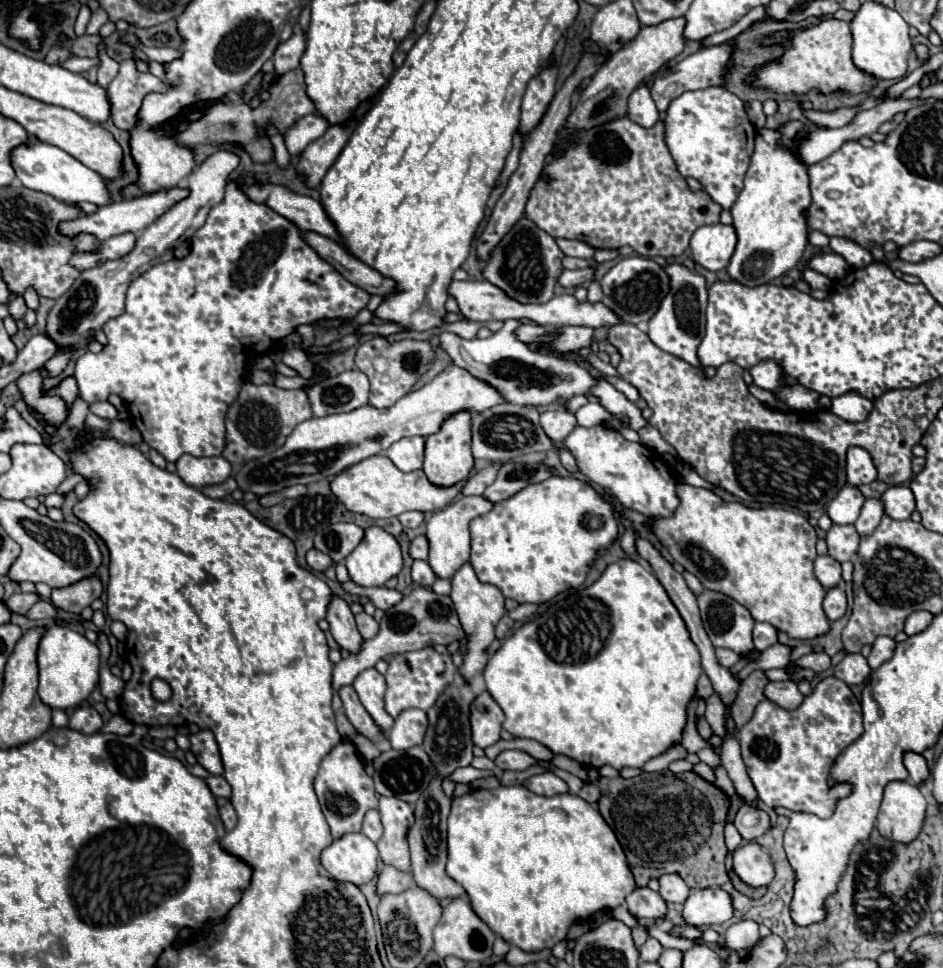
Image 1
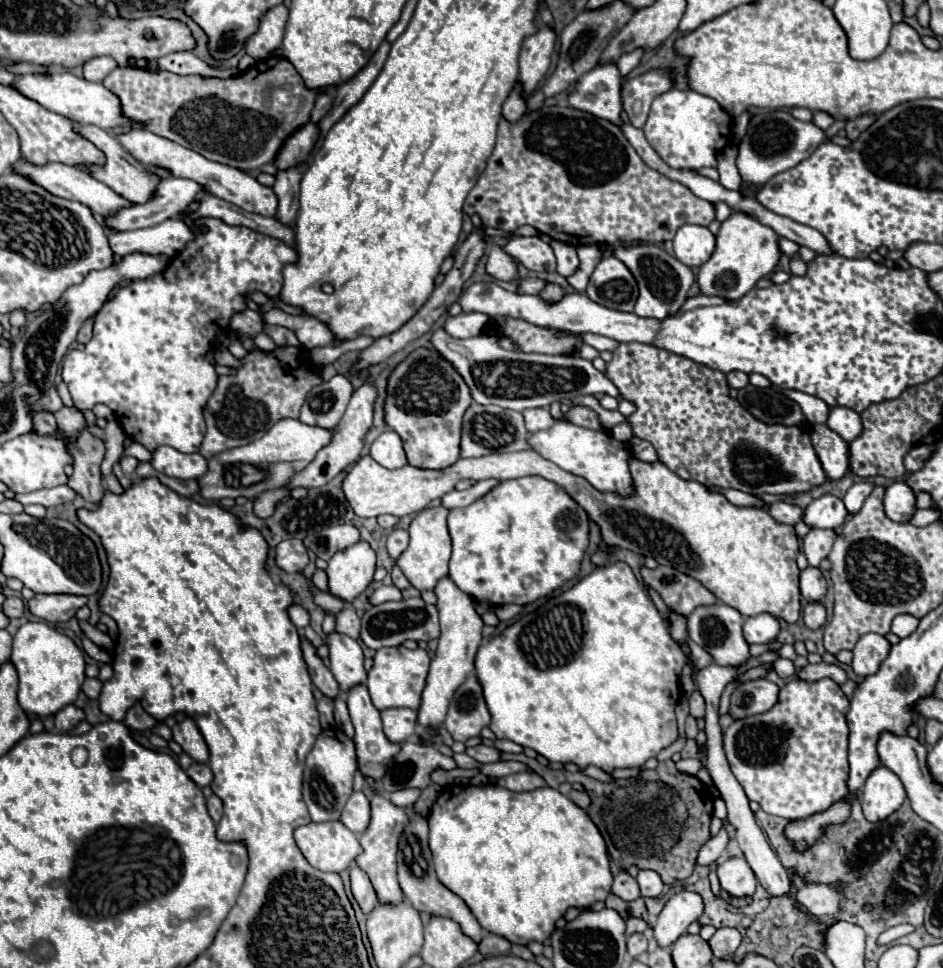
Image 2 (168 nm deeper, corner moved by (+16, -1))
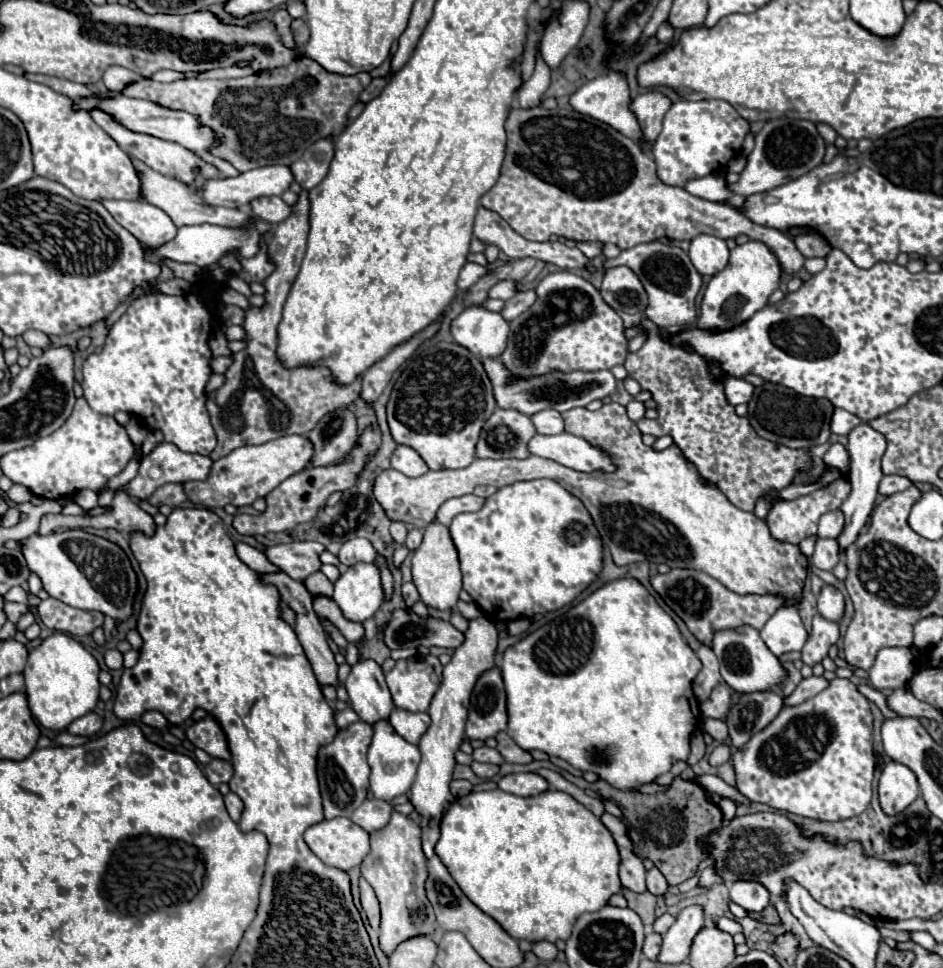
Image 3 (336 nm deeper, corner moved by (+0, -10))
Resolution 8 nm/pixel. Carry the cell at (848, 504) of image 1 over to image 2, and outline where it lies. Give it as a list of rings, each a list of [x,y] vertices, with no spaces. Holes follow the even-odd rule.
[[[822,495],[816,501],[812,501],[804,511],[804,521],[810,527],[822,527],[822,529],[838,529],[846,521],[846,507],[844,501],[836,495]]]

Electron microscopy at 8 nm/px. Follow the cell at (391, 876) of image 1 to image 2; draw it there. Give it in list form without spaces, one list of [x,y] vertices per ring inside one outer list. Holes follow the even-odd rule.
[[[356,863],[350,865],[350,881],[352,881],[352,895],[354,895],[354,899],[358,901],[360,909],[368,915],[376,907],[378,895],[374,891],[368,875]]]

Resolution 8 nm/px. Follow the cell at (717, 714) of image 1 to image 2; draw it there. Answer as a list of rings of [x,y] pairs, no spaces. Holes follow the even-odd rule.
[[[694,691],[688,701],[690,701],[690,715],[696,719],[702,719],[704,717],[704,699],[700,697],[700,693]]]

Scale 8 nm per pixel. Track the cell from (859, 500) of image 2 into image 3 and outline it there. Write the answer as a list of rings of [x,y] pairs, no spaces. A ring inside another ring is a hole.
[[[888,474],[888,476],[884,476],[884,478],[880,480],[878,492],[884,494],[884,496],[890,496],[890,494],[896,494],[896,492],[900,492],[900,490],[904,490],[904,488],[910,488],[910,486],[912,486],[912,482],[910,482],[906,476]]]

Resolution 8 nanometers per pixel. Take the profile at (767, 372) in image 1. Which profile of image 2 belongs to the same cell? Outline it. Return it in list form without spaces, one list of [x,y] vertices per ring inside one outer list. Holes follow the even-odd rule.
[[[732,371],[726,377],[728,377],[728,385],[734,389],[742,389],[744,385],[748,385],[748,375],[742,371]]]

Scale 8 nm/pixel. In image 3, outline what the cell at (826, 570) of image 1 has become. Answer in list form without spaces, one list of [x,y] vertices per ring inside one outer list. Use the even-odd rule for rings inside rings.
[[[824,586],[818,594],[818,612],[832,622],[840,622],[844,616],[844,596],[834,586]]]

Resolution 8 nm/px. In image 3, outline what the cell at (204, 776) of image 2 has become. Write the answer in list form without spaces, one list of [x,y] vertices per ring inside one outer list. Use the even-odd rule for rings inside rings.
[[[212,758],[210,764],[204,766],[204,774],[212,784],[220,784],[220,782],[228,782],[232,778],[232,764],[228,760],[220,760],[220,758]]]

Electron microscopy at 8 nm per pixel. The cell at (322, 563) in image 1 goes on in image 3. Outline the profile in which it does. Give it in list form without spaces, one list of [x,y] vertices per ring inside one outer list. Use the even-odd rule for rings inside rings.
[[[290,542],[290,544],[276,544],[264,548],[266,558],[274,566],[278,566],[288,576],[300,582],[304,582],[310,574],[320,570],[322,552],[324,546],[320,542]]]

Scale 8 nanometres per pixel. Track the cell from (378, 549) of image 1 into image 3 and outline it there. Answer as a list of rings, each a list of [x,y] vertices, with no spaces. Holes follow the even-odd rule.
[[[360,562],[350,566],[334,582],[334,602],[342,614],[352,622],[364,622],[374,616],[384,600],[380,586],[380,572],[374,564]]]

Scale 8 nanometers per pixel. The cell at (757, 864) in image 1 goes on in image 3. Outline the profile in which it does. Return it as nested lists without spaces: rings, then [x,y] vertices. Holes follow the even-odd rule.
[[[740,880],[730,886],[730,900],[748,912],[762,912],[770,902],[770,894],[760,886],[760,882]]]

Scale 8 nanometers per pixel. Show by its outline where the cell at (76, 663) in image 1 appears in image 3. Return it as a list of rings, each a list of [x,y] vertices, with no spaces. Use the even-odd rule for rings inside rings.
[[[52,634],[44,638],[44,642],[30,650],[24,680],[26,680],[26,698],[32,716],[50,730],[66,730],[66,726],[92,712],[99,700],[100,667],[96,658],[84,650],[74,638],[68,634]]]

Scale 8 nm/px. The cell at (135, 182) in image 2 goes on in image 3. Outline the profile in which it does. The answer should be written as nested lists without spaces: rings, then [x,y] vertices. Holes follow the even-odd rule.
[[[132,160],[136,170],[140,170],[140,176],[142,176],[142,194],[144,194],[144,200],[162,208],[170,218],[172,222],[180,228],[180,226],[186,226],[186,224],[218,224],[218,226],[244,226],[244,222],[248,222],[248,214],[244,214],[242,210],[232,210],[232,208],[226,208],[226,206],[210,206],[204,202],[204,198],[192,190],[188,190],[188,186],[176,178],[170,178],[170,176],[164,176],[160,172],[154,172],[150,170],[148,166],[144,166],[140,160]]]

